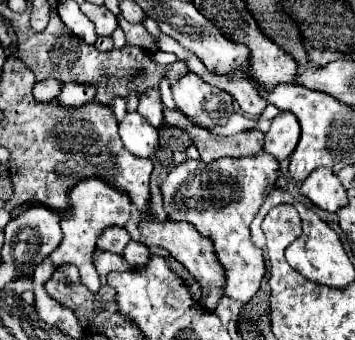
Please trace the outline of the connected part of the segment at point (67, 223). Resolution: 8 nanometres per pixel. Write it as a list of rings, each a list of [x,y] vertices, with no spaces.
[[[87,178],[79,184],[75,184],[75,188],[69,192],[69,208],[67,212],[61,216],[61,228],[63,228],[63,242],[57,246],[57,250],[51,254],[51,260],[55,262],[55,266],[61,266],[65,262],[71,262],[79,268],[81,272],[81,280],[83,284],[91,290],[97,292],[101,286],[99,274],[95,270],[93,264],[93,252],[97,248],[97,236],[101,236],[101,232],[109,226],[125,226],[127,220],[131,218],[131,206],[129,206],[129,198],[113,188],[111,184],[99,180],[99,178]]]

